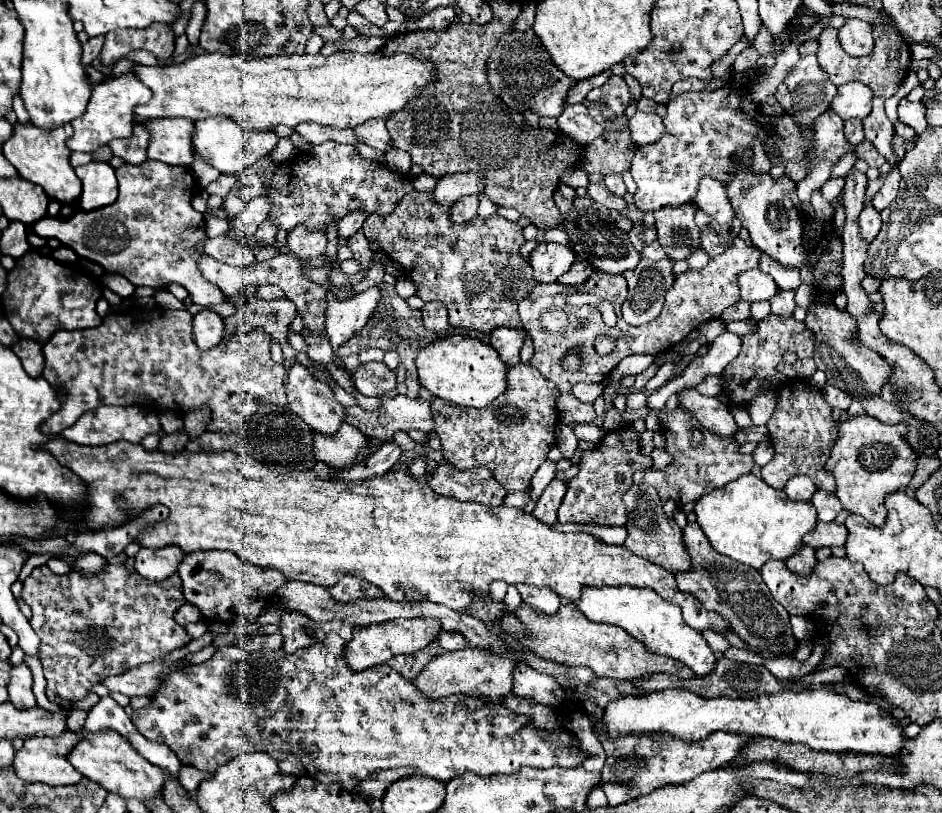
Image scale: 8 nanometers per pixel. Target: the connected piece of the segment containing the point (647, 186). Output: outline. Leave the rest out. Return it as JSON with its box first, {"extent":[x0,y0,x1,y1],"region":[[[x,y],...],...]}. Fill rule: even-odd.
{"extent":[630,79,886,211],"region":[[[732,79],[714,91],[686,91],[670,97],[666,109],[666,133],[662,139],[652,145],[638,147],[632,159],[630,173],[638,185],[634,203],[642,211],[694,203],[698,183],[704,175],[726,183],[732,179],[732,171],[736,171],[736,155],[744,155],[744,151],[752,149],[752,141],[762,143],[772,165],[796,161],[808,163],[808,167],[814,169],[822,161],[838,165],[846,153],[854,153],[856,159],[866,161],[870,167],[882,167],[886,163],[886,159],[876,151],[876,147],[872,147],[872,143],[868,143],[868,139],[860,141],[858,145],[848,145],[842,119],[832,109],[814,119],[810,127],[804,127],[788,113],[780,117],[762,113],[750,97],[750,89],[746,85],[732,87]]]}

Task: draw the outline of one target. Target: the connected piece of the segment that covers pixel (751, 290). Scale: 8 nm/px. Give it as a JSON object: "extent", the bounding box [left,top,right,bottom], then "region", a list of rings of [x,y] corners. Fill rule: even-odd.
{"extent":[738,269,778,303],"region":[[[760,269],[744,271],[744,275],[740,275],[738,279],[738,287],[740,287],[740,299],[748,303],[766,301],[778,291],[776,283],[768,275],[764,275]]]}

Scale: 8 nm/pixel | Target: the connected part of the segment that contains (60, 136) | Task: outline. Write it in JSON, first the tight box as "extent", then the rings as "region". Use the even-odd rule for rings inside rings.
{"extent":[4,125,82,203],"region":[[[14,125],[14,135],[4,143],[6,159],[18,169],[18,175],[34,185],[40,185],[50,199],[60,203],[78,203],[82,183],[70,165],[72,151],[68,149],[66,141],[72,135],[72,125],[62,125],[52,131],[42,131],[34,125]]]}

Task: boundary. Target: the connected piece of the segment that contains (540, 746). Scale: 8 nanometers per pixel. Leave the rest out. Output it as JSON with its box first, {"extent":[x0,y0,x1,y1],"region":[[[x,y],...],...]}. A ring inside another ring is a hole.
{"extent":[132,633,588,791],"region":[[[328,633],[326,639],[322,643],[314,643],[312,647],[300,649],[292,655],[284,655],[282,651],[258,651],[258,653],[246,653],[240,645],[228,645],[222,647],[222,651],[216,651],[208,661],[200,663],[200,665],[192,665],[188,667],[188,671],[178,671],[172,677],[168,677],[168,681],[164,683],[164,687],[160,687],[160,691],[152,697],[152,705],[140,711],[132,711],[132,721],[138,727],[138,731],[148,737],[154,743],[164,743],[168,745],[182,763],[186,765],[194,765],[198,769],[210,771],[214,773],[220,765],[228,763],[232,757],[240,755],[240,753],[252,753],[252,751],[268,751],[272,757],[280,759],[280,753],[294,753],[300,757],[302,765],[306,767],[306,773],[310,777],[314,777],[320,783],[340,783],[344,789],[352,791],[356,783],[360,783],[362,779],[366,779],[372,771],[380,771],[380,769],[398,769],[398,767],[412,767],[418,773],[432,777],[436,781],[448,783],[450,779],[454,779],[460,773],[472,771],[476,775],[498,775],[498,773],[516,773],[522,765],[528,767],[540,767],[540,769],[548,769],[548,767],[580,767],[582,761],[588,757],[588,751],[584,751],[580,747],[578,737],[572,731],[566,729],[552,729],[552,731],[540,731],[538,727],[532,727],[532,719],[528,719],[526,715],[516,715],[514,711],[508,711],[508,707],[500,707],[498,703],[484,703],[484,707],[478,707],[476,711],[468,711],[466,707],[460,707],[460,703],[466,699],[466,695],[460,695],[460,699],[436,699],[436,703],[432,703],[432,699],[424,699],[424,695],[420,695],[420,691],[416,691],[416,687],[412,687],[412,681],[402,677],[396,669],[388,667],[388,665],[380,665],[380,667],[370,667],[368,671],[362,673],[354,673],[348,669],[348,665],[342,659],[342,649],[344,649],[344,639],[336,633]]]}

